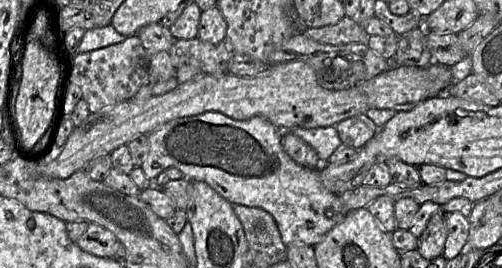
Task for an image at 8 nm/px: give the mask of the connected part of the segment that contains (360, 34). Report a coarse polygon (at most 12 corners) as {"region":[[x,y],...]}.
{"region":[[356,20],[305,28],[311,39],[329,45],[365,42]]}

